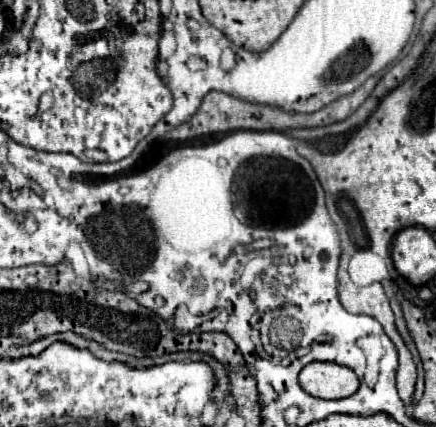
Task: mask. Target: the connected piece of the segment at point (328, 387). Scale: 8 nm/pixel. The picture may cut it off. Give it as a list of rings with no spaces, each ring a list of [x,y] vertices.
[[[311,362],[299,372],[299,384],[311,396],[339,400],[355,394],[361,382],[351,368],[335,362]]]

